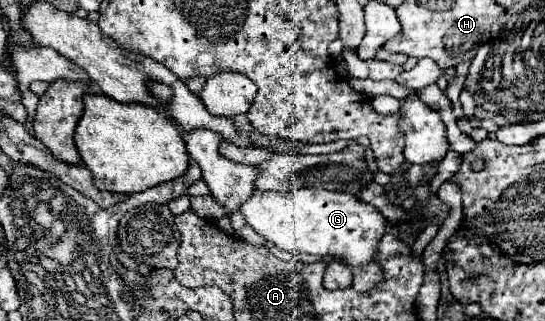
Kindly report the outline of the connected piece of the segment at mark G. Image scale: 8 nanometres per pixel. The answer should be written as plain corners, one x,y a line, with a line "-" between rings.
299,188
289,192
261,192
255,190
249,200
239,208
247,224
277,248
307,252
307,254
333,254
345,258
349,264
359,266
375,258
377,244
385,232
385,216
363,202
361,198
345,192
331,192
323,188

